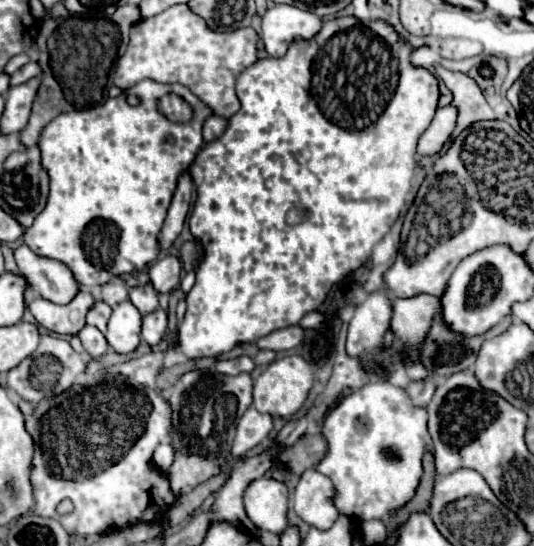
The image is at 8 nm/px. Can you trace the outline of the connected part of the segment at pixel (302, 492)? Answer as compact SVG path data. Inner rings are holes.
M306 469L294 491L294 511L308 525L328 529L338 519L338 511L332 505L332 493L332 481L326 475L316 469Z

